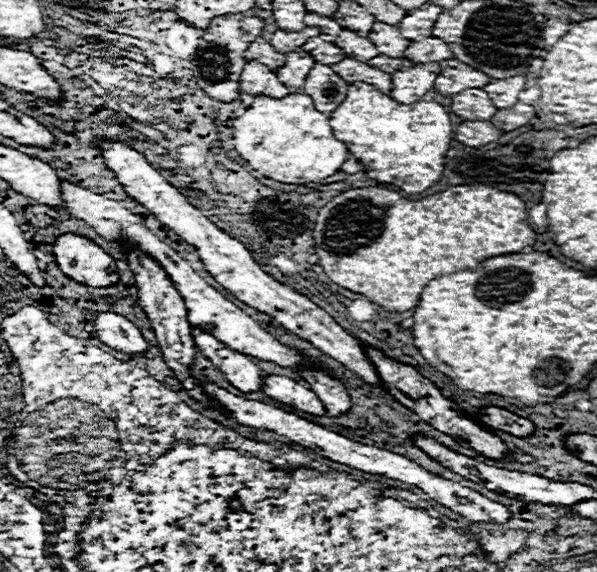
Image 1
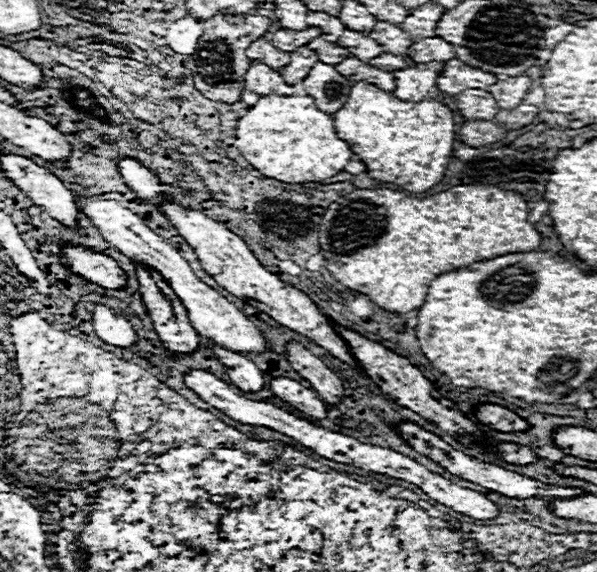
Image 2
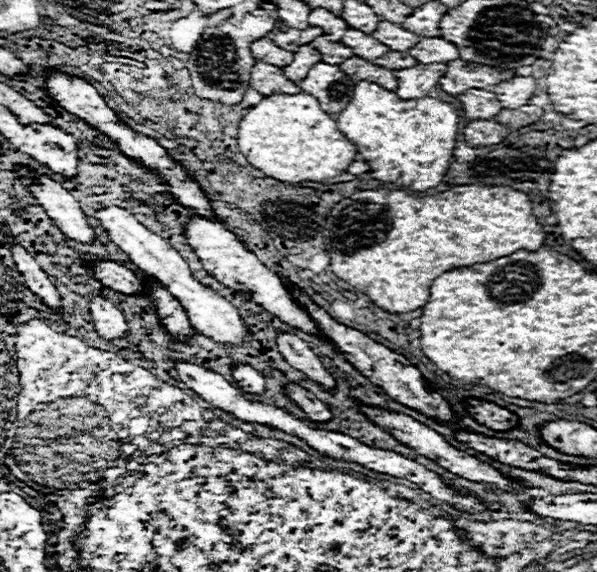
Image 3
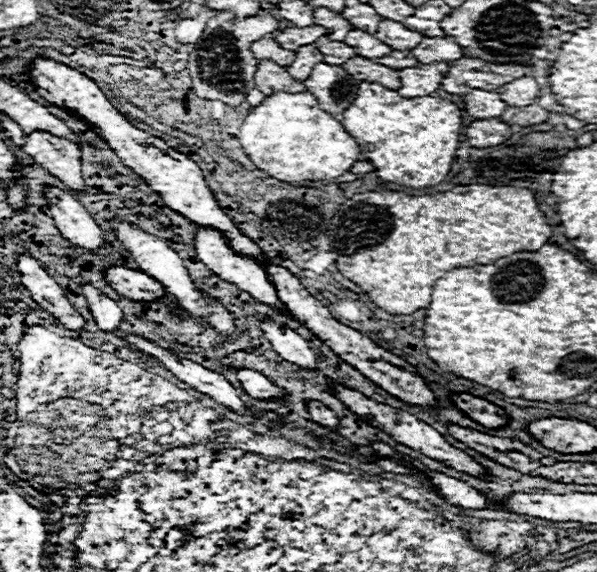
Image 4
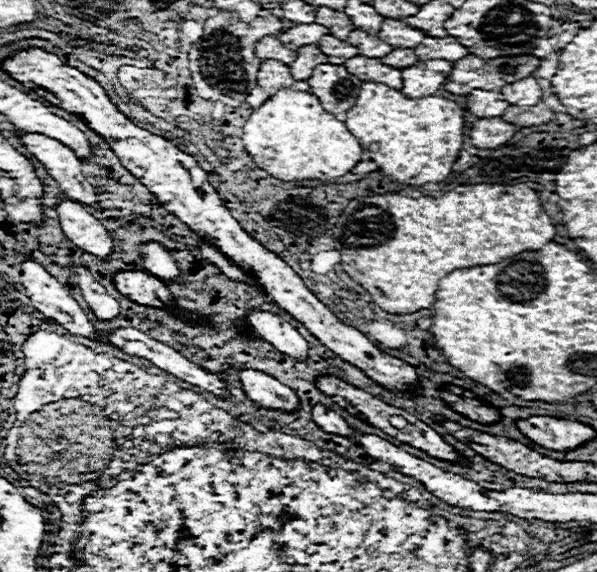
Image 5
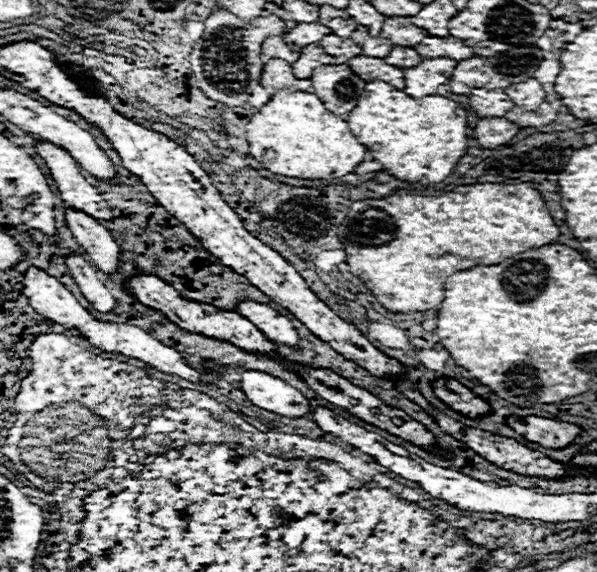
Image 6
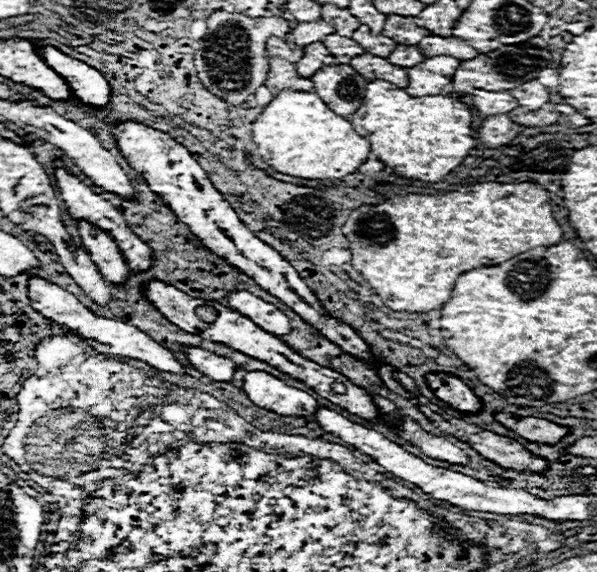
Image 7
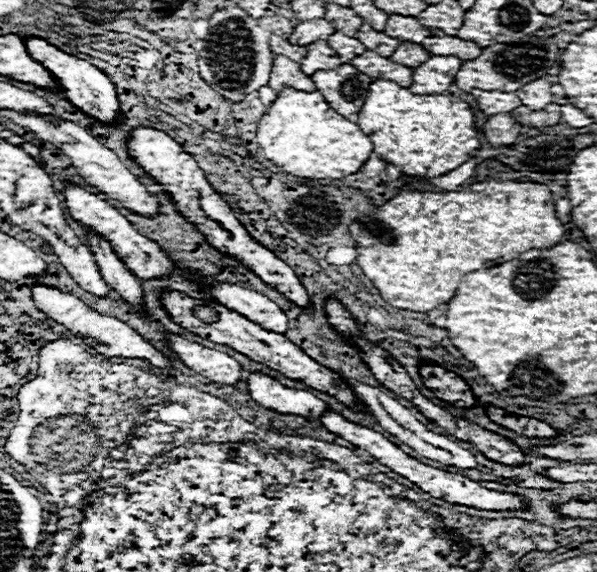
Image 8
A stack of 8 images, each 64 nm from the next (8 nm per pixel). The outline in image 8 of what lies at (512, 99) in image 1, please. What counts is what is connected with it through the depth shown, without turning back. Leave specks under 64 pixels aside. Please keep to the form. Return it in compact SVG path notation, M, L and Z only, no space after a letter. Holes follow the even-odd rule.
M538 78L534 82L528 82L522 88L518 88L516 96L520 98L522 106L528 106L530 110L542 110L546 104L552 102L550 84L544 82L542 78Z

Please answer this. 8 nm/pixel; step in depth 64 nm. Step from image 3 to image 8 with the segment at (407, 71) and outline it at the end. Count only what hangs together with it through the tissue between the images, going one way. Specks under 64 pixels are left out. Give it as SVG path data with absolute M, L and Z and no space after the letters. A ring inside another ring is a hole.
M430 56L424 64L412 68L412 86L414 94L442 94L454 82L454 72L458 72L462 60L456 56Z

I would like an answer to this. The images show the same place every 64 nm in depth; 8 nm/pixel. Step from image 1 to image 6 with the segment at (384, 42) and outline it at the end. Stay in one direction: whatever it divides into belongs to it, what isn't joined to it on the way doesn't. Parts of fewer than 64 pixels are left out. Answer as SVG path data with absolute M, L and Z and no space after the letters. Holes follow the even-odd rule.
M394 16L394 18L386 18L382 32L382 38L390 40L394 46L408 46L414 48L414 44L418 44L418 40L422 40L424 36L428 36L426 30L410 24L406 18L402 16Z

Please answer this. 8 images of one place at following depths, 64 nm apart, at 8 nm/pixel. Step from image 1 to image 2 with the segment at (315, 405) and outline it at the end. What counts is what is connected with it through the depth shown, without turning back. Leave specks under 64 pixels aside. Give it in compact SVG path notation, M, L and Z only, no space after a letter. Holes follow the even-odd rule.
M272 378L270 380L270 390L274 396L280 400L288 402L296 410L312 416L312 418L326 418L328 410L326 404L318 398L318 394L310 388L304 388L300 382L290 380L290 378Z

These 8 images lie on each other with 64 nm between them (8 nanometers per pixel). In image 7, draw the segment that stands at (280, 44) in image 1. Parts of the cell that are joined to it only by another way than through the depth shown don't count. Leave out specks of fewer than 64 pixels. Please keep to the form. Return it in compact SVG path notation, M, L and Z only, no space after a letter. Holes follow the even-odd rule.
M316 20L316 22L300 22L294 30L290 30L284 40L290 46L298 46L304 48L312 42L322 42L328 34L334 34L334 28L330 28L324 20Z

